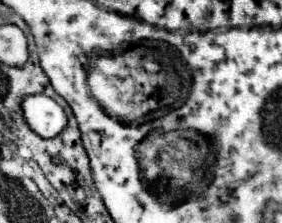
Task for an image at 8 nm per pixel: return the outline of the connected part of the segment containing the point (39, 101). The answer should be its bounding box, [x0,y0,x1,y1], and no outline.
[23,95,67,139]

